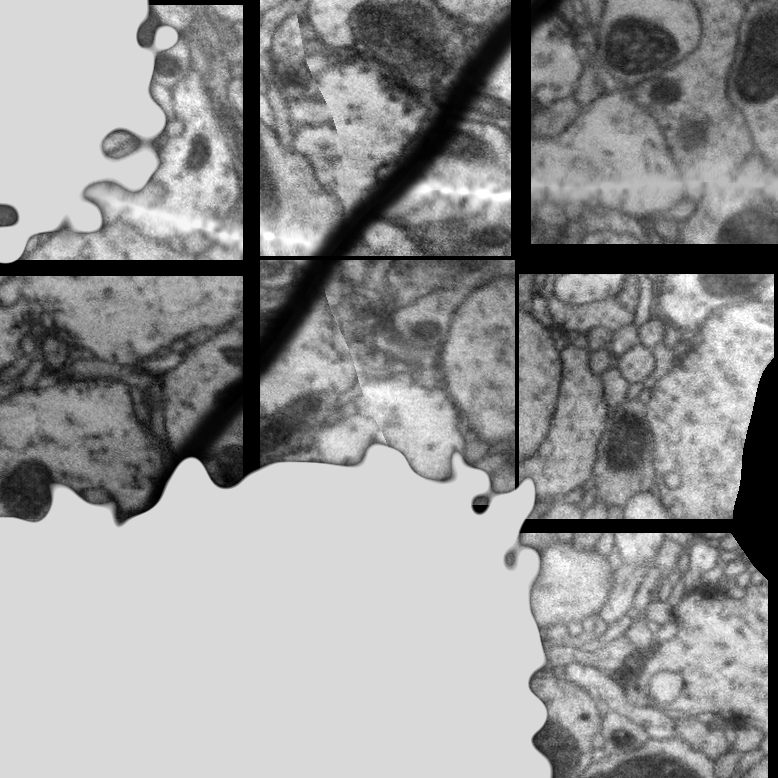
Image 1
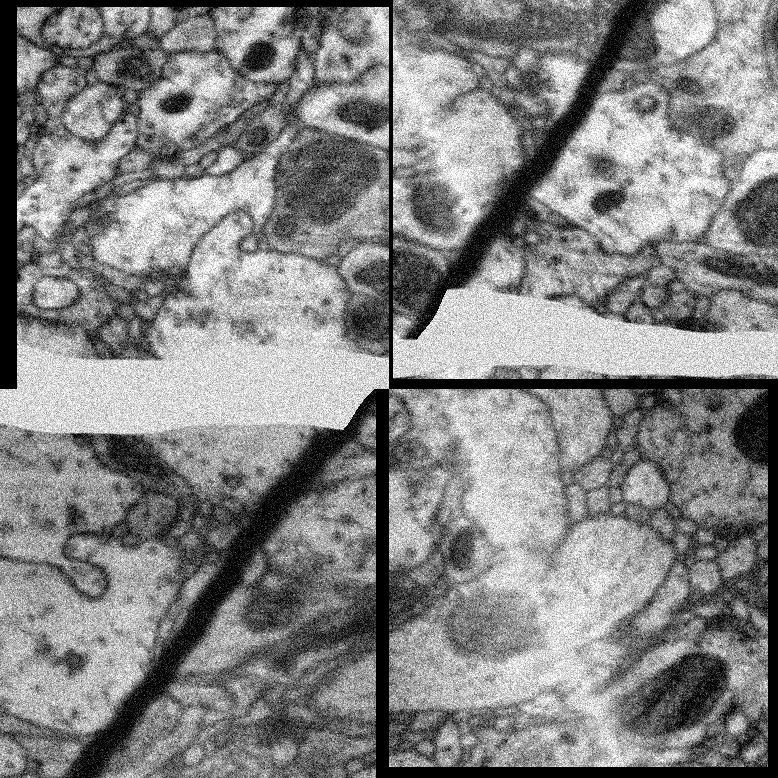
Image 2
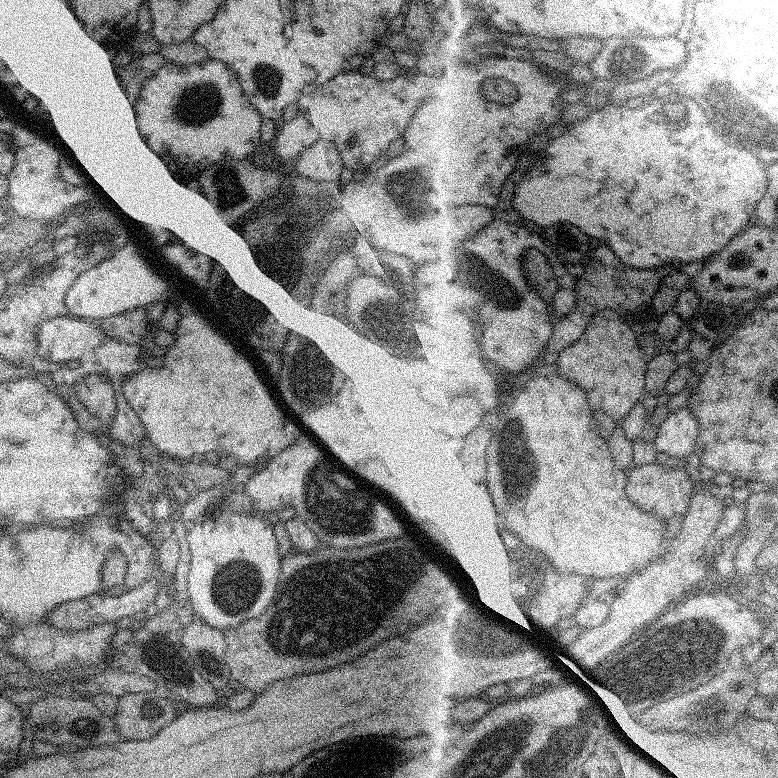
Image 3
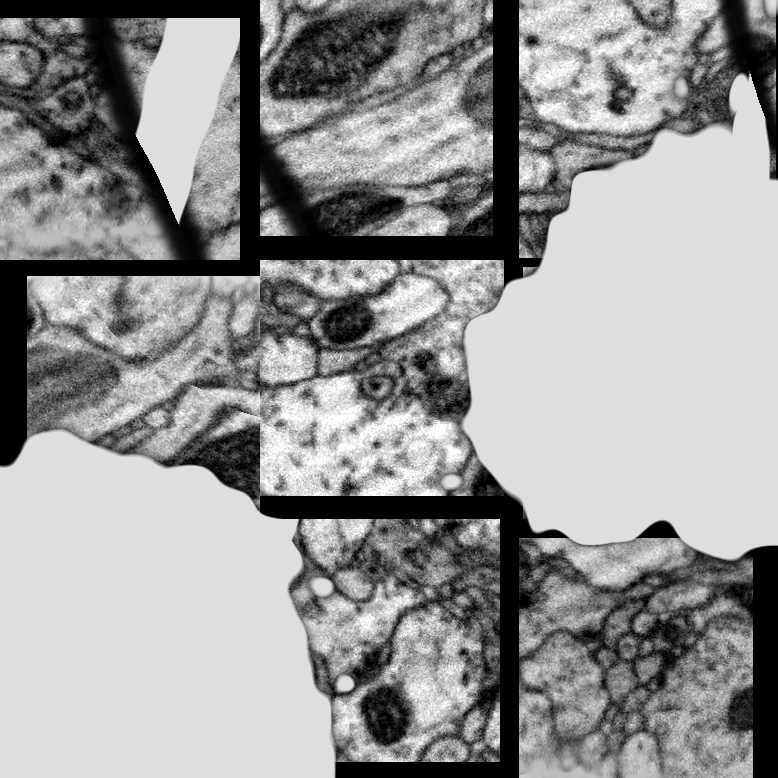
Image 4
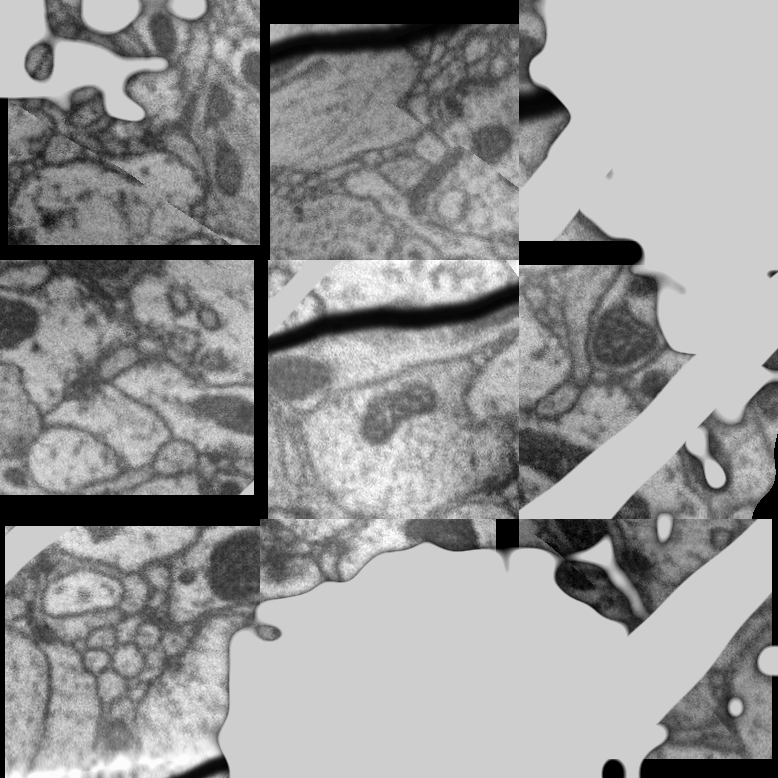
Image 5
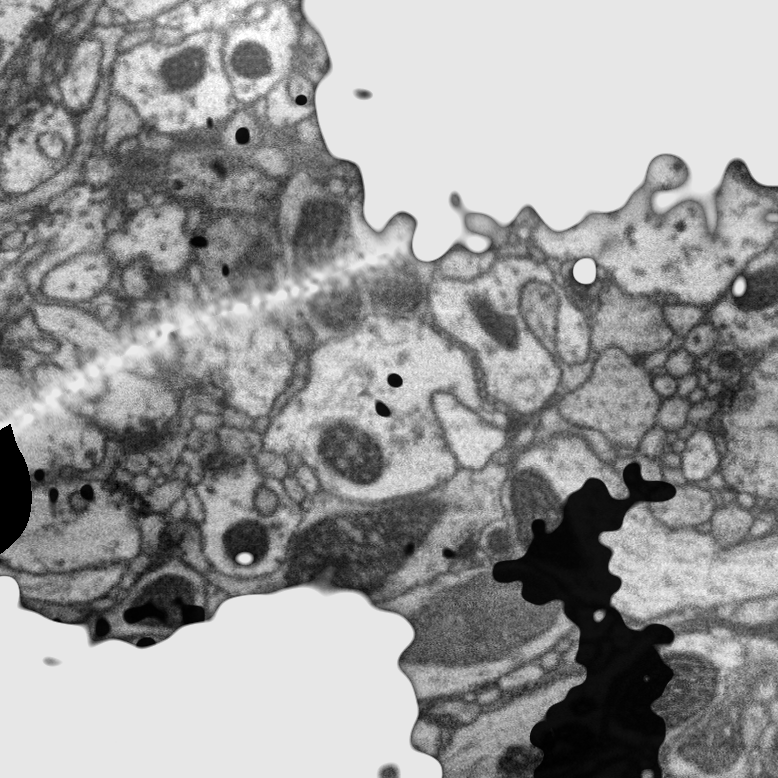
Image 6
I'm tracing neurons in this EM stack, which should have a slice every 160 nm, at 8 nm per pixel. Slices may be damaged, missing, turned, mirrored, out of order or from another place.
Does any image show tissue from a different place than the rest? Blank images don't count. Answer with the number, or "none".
none

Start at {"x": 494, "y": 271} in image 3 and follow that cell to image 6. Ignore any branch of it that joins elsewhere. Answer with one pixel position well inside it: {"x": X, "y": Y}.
{"x": 485, "y": 315}

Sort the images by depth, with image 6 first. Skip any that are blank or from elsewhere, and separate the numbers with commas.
6, 3, 4, 2, 5, 1

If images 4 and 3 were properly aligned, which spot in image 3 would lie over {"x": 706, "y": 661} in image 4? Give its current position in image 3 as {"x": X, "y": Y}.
{"x": 741, "y": 346}

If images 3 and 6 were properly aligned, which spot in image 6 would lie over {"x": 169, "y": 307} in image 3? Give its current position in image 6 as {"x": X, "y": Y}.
{"x": 137, "y": 294}

